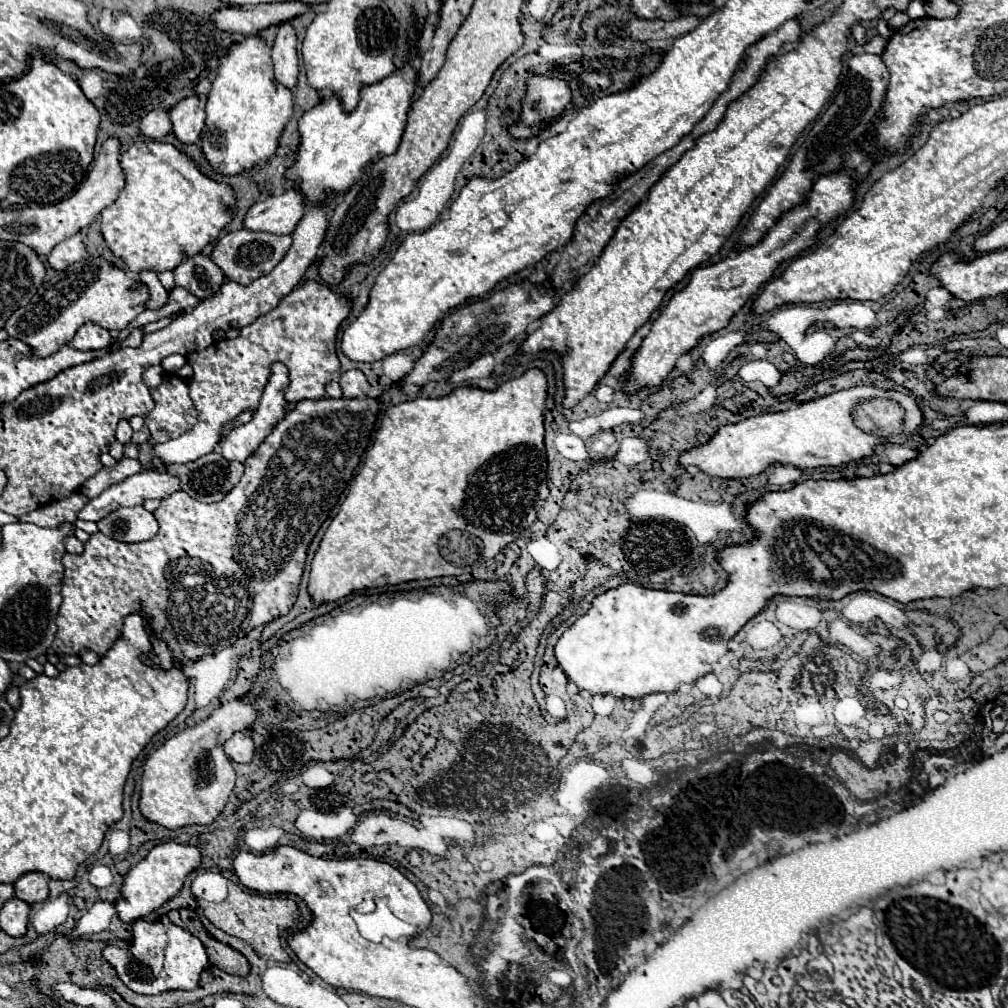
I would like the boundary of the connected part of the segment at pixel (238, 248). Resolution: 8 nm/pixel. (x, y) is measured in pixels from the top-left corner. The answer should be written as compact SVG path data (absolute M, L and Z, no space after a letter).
M238 230L230 232L224 238L220 238L214 246L212 260L222 268L224 276L228 280L240 282L240 284L250 284L252 280L266 276L288 252L292 246L292 236L290 234L270 234L270 232L254 232L254 230Z

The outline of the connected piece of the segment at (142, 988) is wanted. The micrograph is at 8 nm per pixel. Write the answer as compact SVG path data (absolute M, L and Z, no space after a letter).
M136 920L134 940L130 948L120 950L120 956L106 956L104 948L104 958L116 968L120 980L138 994L162 994L166 990L194 990L198 986L200 972L208 966L202 942L188 930L172 922L164 924L162 920L158 922Z

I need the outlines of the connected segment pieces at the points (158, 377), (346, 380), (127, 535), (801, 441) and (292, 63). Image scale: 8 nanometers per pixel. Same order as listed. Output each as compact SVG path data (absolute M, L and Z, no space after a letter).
M150 366L146 372L144 372L144 382L150 386L150 388L156 388L160 382L162 382L162 376L164 376L164 370L160 366Z
M348 370L342 372L340 380L338 380L344 398L366 398L370 384L366 380L366 376L360 370Z
M124 506L102 518L98 528L120 542L144 542L158 532L158 520L144 506Z
M856 386L848 390L840 390L828 396L822 396L812 402L798 404L798 408L790 408L784 412L770 412L762 416L752 416L736 424L720 426L716 434L710 436L708 442L698 444L678 456L678 464L686 470L696 466L704 474L712 478L748 478L764 472L772 462L792 464L796 468L818 468L818 466L840 466L846 462L860 460L864 456L874 454L874 446L880 444L876 434L864 434L854 424L852 410L856 402L864 402L864 398L882 398L900 402L904 410L904 428L902 434L884 438L886 442L902 442L906 440L922 422L922 414L916 406L916 400L882 388L872 386Z
M288 22L278 28L276 40L272 44L272 60L274 60L276 80L292 90L298 82L296 80L298 56L296 56L296 30Z

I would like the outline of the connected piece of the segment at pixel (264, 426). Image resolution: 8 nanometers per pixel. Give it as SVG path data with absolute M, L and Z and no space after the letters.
M274 362L272 364L272 374L270 374L270 380L264 388L264 394L260 398L260 404L258 404L258 410L256 414L252 416L252 420L248 424L242 424L238 426L236 430L232 430L232 434L220 444L220 450L222 450L222 456L228 458L228 460L238 460L238 462L244 462L258 446L260 442L264 442L264 438L272 432L272 428L276 426L278 418L284 416L284 406L286 406L286 400L284 400L284 392L288 388L288 368L282 364L282 362Z

